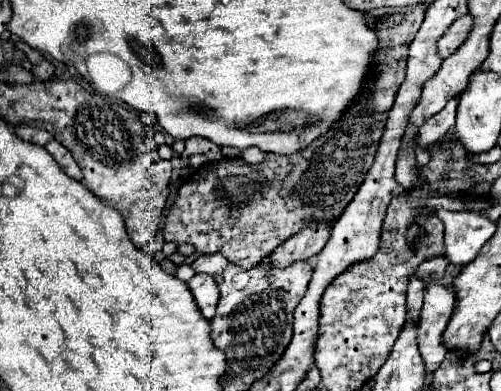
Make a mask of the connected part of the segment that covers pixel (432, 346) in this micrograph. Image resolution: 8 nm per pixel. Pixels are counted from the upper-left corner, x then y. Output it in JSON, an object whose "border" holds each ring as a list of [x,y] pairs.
{"border":[[[439,281],[425,285],[425,301],[419,317],[417,341],[427,375],[435,373],[447,355],[441,343],[441,335],[449,323],[449,317],[453,315],[453,305],[455,293],[451,289],[443,287]]]}

